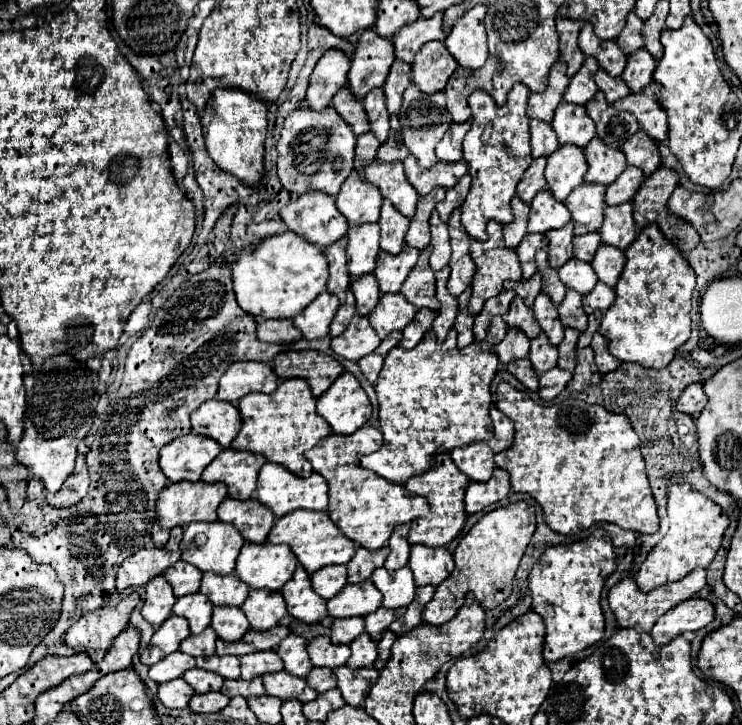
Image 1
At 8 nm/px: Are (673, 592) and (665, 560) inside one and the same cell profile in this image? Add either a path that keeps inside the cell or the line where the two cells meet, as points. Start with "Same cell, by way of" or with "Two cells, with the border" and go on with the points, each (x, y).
Two cells, with the border (635, 578), (638, 587), (644, 593), (649, 593), (654, 589), (660, 588), (662, 585), (681, 581), (694, 569), (704, 568), (706, 570)

